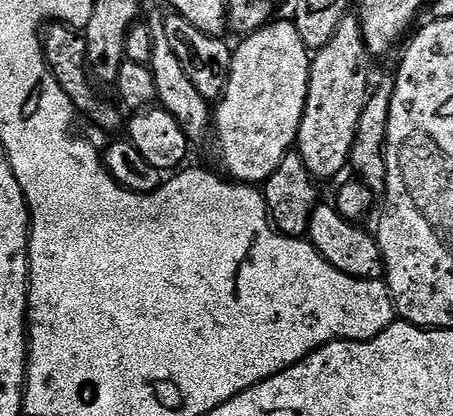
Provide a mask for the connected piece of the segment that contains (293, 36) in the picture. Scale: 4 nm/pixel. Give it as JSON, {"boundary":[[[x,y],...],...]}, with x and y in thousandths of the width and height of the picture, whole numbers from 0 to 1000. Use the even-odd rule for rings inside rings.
{"boundary":[[[600,50],[572,75],[543,87],[510,137],[510,171],[501,178],[494,214],[470,267],[470,325],[483,332],[483,363],[492,370],[499,418],[512,433],[578,445],[605,416],[611,397],[653,351],[660,303],[678,240],[678,197],[687,183],[682,115],[664,99],[649,53]]]}

